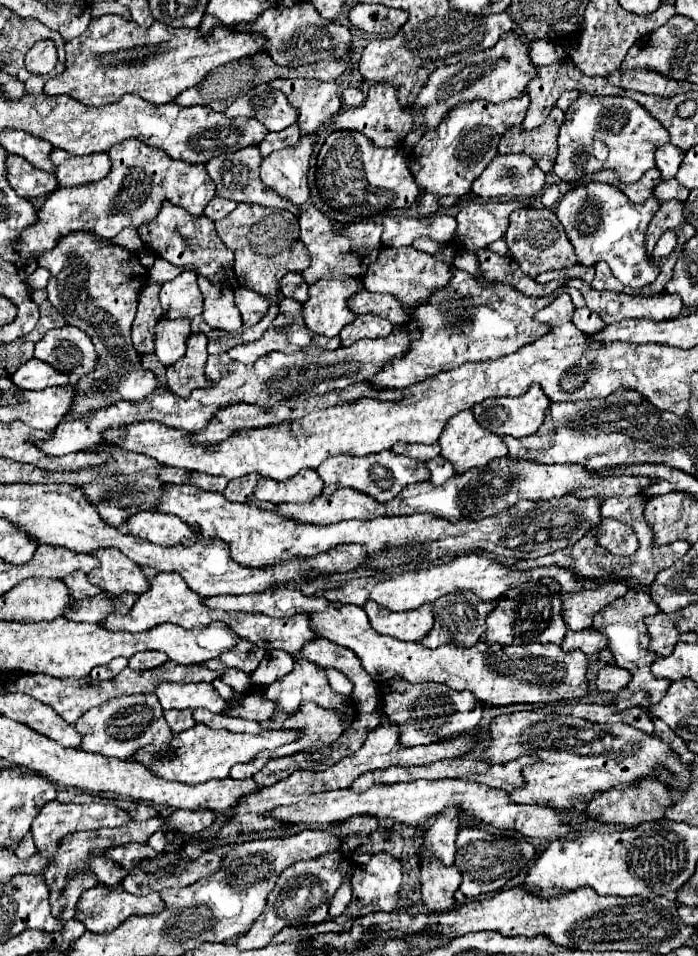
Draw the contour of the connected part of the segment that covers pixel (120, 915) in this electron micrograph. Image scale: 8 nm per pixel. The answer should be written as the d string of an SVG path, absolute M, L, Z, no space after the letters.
M121 884L111 886L111 888L95 886L95 888L89 888L83 892L83 898L79 900L79 916L75 916L75 918L81 920L85 924L85 928L91 932L111 932L127 916L156 914L164 907L165 903L158 892L138 897L135 894L129 894L125 888L121 888Z

